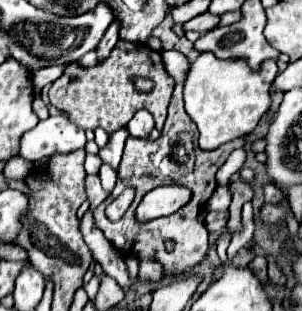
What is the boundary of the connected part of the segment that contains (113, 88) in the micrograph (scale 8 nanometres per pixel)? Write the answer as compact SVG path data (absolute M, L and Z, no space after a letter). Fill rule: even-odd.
M119 40L111 50L109 58L97 66L85 68L77 62L67 64L61 78L53 82L49 90L49 100L57 110L65 112L67 118L81 130L103 128L105 132L111 134L119 128L125 128L127 122L133 118L133 114L141 108L149 110L155 118L157 130L163 130L171 92L173 92L173 78L163 68L161 52L151 50L147 44ZM133 78L151 78L155 86L149 92L137 92Z

